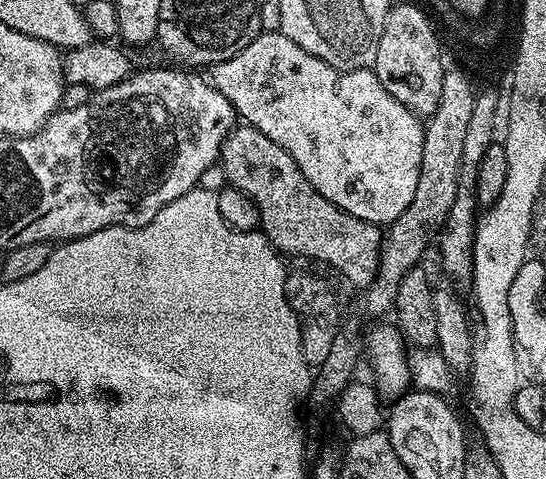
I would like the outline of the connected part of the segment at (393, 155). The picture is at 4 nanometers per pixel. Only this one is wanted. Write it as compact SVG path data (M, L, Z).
M281 31L277 33L260 32L259 36L253 39L253 43L249 43L249 47L237 51L237 55L233 55L233 59L225 59L221 63L210 66L209 80L215 89L221 91L221 95L225 95L225 99L229 99L236 114L246 124L261 131L261 135L269 135L269 139L273 139L273 143L277 143L277 147L285 147L285 151L289 151L289 155L293 155L293 163L297 163L297 167L301 167L301 175L305 175L305 179L309 179L311 186L343 213L353 215L357 219L365 219L380 227L387 227L397 219L397 215L401 215L401 211L405 211L405 207L409 207L409 203L413 203L413 194L417 191L417 175L421 175L421 147L423 146L425 125L417 114L409 111L409 107L405 107L393 95L389 95L389 91L385 91L385 87L381 87L377 75L371 69L358 69L342 73L340 69L329 67L329 63L317 59L317 55L309 55L309 51L305 51L305 47L297 47L297 43L293 43L293 39L289 39Z

